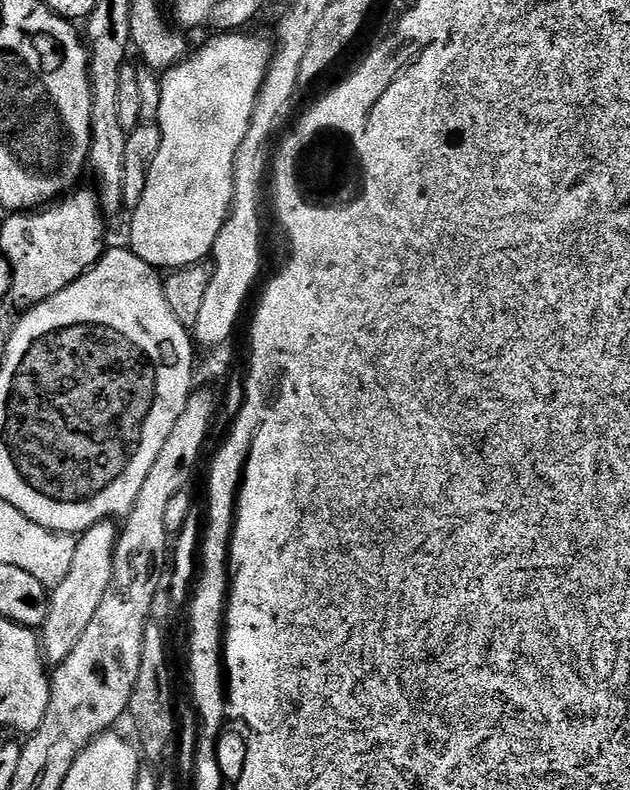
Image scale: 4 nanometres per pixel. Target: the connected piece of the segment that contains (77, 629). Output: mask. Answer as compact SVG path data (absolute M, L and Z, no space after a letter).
M112 522L96 524L90 530L79 533L70 574L66 574L66 578L62 578L62 582L51 589L48 618L42 629L42 651L49 665L61 664L70 650L78 646L78 638L82 638L86 626L90 626L102 602L102 594L106 594L106 586L110 586L118 535L117 525L114 525Z

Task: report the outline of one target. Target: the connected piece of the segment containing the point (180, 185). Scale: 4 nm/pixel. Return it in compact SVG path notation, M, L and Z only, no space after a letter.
M232 30L227 34L213 35L216 37L206 41L196 53L193 51L163 73L158 121L162 146L158 146L158 154L148 171L142 202L138 202L138 206L130 212L130 250L154 269L191 268L194 264L207 261L214 238L218 238L218 230L222 230L228 221L234 194L234 158L242 146L242 138L246 138L246 130L250 130L252 125L258 94L264 85L274 51L271 39L263 40L260 36L247 36L246 33L244 30Z

